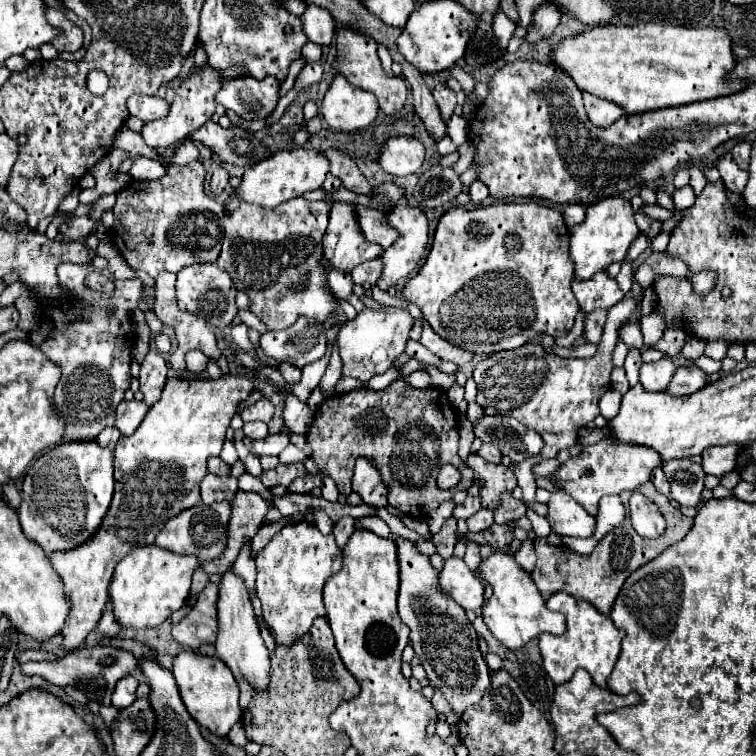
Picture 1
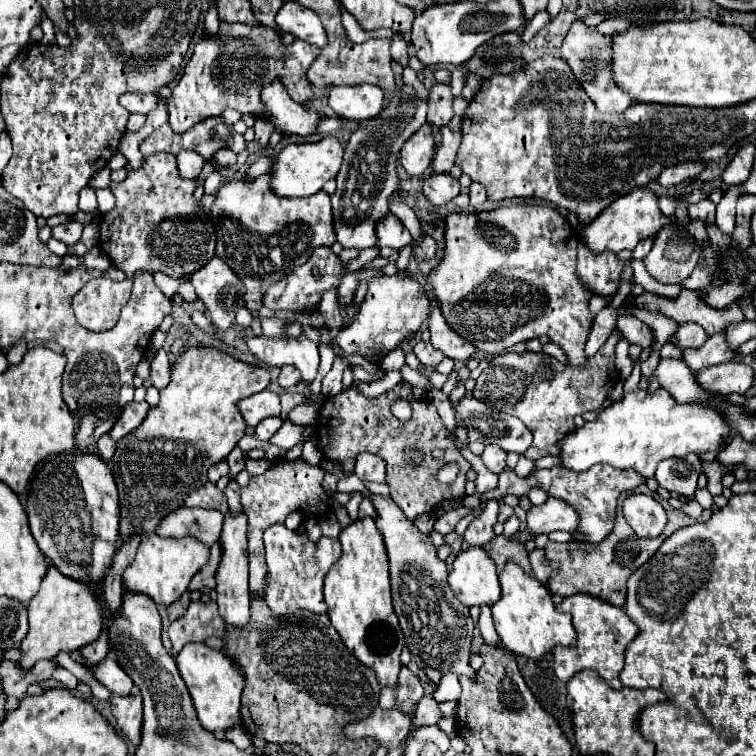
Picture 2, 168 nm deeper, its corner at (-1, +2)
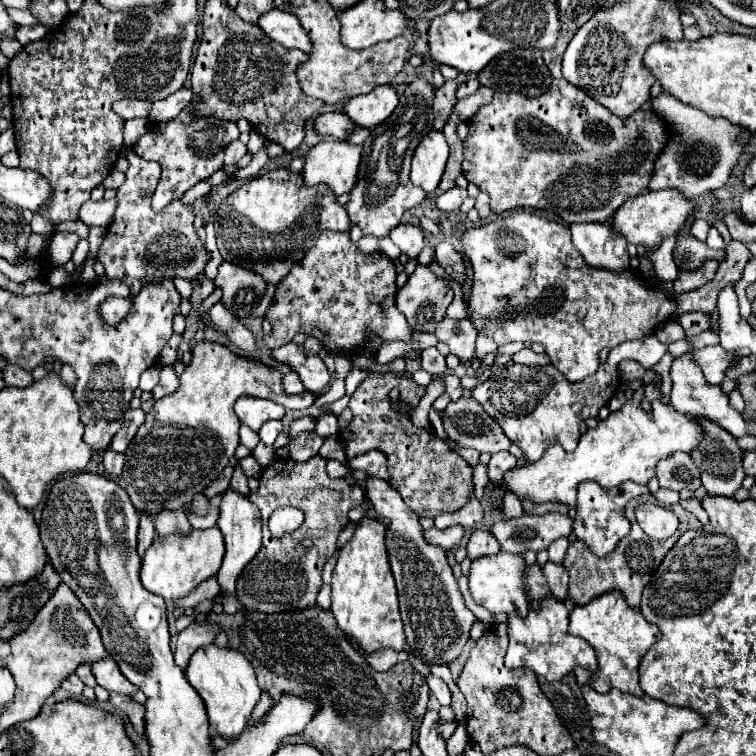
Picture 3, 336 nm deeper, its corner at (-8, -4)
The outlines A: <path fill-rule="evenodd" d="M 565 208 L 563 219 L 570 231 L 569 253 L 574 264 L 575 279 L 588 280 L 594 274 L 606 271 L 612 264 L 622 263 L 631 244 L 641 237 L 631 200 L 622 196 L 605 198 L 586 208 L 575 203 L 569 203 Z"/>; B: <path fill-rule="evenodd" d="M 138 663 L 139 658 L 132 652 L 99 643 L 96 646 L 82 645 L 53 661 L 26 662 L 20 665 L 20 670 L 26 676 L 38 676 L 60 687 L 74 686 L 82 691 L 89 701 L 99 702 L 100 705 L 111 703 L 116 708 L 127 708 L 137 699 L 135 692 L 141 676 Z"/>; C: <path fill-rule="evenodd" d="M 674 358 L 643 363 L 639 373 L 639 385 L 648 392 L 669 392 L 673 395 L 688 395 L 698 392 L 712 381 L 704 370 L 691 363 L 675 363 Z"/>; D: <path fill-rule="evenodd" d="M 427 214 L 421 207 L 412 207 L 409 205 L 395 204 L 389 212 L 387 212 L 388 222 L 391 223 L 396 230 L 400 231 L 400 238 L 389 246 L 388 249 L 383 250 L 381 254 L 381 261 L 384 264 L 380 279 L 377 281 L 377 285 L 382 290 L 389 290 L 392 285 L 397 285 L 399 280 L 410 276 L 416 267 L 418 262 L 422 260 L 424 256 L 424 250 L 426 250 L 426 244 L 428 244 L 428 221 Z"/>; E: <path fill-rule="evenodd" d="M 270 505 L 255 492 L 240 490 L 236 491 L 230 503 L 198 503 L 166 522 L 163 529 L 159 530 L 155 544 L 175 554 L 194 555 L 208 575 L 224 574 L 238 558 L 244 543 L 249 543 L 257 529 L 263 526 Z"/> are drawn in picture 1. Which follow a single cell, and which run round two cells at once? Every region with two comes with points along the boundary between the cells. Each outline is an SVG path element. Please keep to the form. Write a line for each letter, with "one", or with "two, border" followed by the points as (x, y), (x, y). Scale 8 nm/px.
A: two, border (586, 208), (583, 220), (569, 228)
B: two, border (139, 678), (131, 674), (122, 677), (111, 691), (111, 702)
C: two, border (679, 365), (671, 378), (665, 391)
D: one
E: two, border (229, 503), (225, 545), (219, 554), (210, 559), (205, 559), (201, 563)

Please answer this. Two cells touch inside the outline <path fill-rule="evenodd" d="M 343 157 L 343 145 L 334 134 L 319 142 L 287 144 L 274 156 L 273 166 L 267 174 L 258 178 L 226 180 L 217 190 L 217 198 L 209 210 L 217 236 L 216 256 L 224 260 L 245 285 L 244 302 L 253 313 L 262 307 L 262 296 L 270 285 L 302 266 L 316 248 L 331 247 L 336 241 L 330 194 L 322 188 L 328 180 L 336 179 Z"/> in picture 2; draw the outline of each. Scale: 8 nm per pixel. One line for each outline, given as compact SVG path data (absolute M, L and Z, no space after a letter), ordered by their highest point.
M334 134L324 137L319 142L287 144L274 156L273 166L267 172L270 177L271 191L279 198L309 197L322 190L325 182L336 179L343 163L344 148Z
M267 174L258 178L242 178L244 180L236 177L222 183L209 213L217 236L216 256L224 260L245 285L246 308L256 313L262 307L262 296L270 285L282 280L286 273L291 273L297 266L302 266L316 248L331 247L336 238L330 194L323 189L309 197L279 198L271 191L270 177Z

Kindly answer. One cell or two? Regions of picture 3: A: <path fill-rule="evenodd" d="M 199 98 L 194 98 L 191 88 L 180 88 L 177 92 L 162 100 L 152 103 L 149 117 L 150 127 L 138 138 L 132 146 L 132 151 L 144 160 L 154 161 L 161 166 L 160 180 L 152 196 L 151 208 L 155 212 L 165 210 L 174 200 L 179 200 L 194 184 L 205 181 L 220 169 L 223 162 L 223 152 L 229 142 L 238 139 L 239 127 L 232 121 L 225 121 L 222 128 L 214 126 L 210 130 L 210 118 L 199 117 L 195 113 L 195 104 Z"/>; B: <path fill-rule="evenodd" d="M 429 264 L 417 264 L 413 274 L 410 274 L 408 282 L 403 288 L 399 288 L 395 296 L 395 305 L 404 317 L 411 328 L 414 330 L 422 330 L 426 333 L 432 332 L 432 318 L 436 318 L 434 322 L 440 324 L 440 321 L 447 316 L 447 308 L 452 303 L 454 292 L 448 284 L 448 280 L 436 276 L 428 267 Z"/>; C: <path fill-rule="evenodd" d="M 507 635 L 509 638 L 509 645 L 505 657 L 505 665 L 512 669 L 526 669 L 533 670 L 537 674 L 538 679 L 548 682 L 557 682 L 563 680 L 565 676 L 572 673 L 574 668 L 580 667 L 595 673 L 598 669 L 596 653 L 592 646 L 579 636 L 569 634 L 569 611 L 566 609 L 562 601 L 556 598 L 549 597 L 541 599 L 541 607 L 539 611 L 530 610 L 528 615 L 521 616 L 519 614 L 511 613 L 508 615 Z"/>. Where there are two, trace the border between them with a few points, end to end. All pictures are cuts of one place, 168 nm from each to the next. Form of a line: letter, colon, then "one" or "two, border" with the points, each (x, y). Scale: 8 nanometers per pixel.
A: two, border (194, 98), (171, 119), (151, 124)
B: one
C: one

